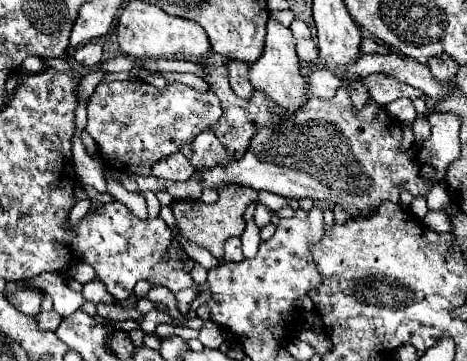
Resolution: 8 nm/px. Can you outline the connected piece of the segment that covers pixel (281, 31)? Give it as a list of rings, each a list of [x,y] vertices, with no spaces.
[[[268,17],[264,51],[258,57],[258,61],[250,63],[248,79],[254,89],[262,89],[268,97],[272,97],[272,101],[278,101],[278,107],[282,107],[278,111],[282,115],[282,119],[288,119],[288,115],[292,115],[308,99],[306,81],[300,73],[300,59],[296,57],[296,47],[292,41],[292,31],[288,27],[284,27],[282,23],[278,23],[274,17]]]

